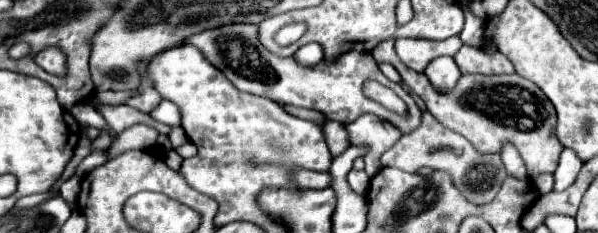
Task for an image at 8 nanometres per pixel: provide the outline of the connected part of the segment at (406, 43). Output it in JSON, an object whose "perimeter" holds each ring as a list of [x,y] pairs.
{"perimeter":[[[399,38],[395,42],[395,50],[405,66],[423,72],[427,64],[439,56],[453,56],[461,48],[459,38],[447,38],[441,42],[425,40],[425,38]]]}

